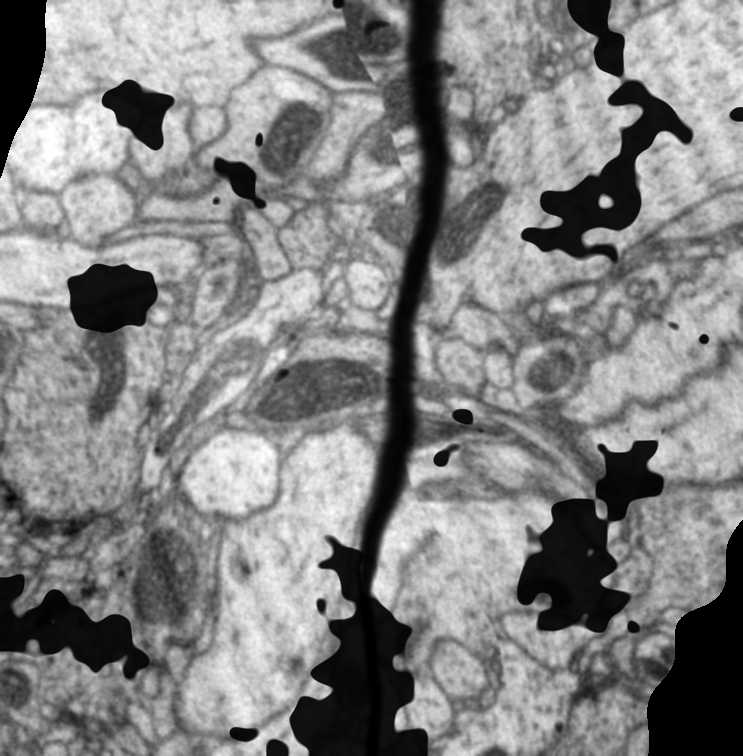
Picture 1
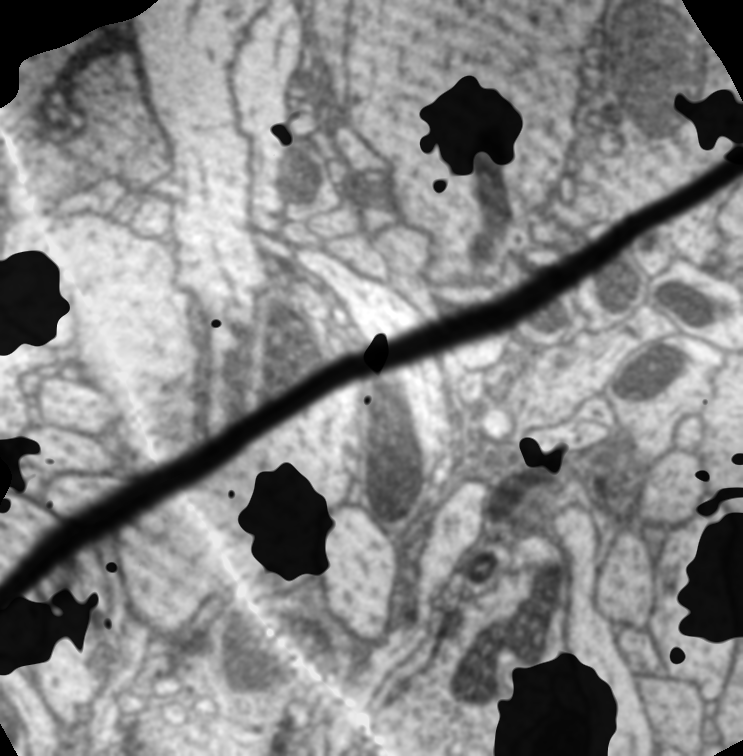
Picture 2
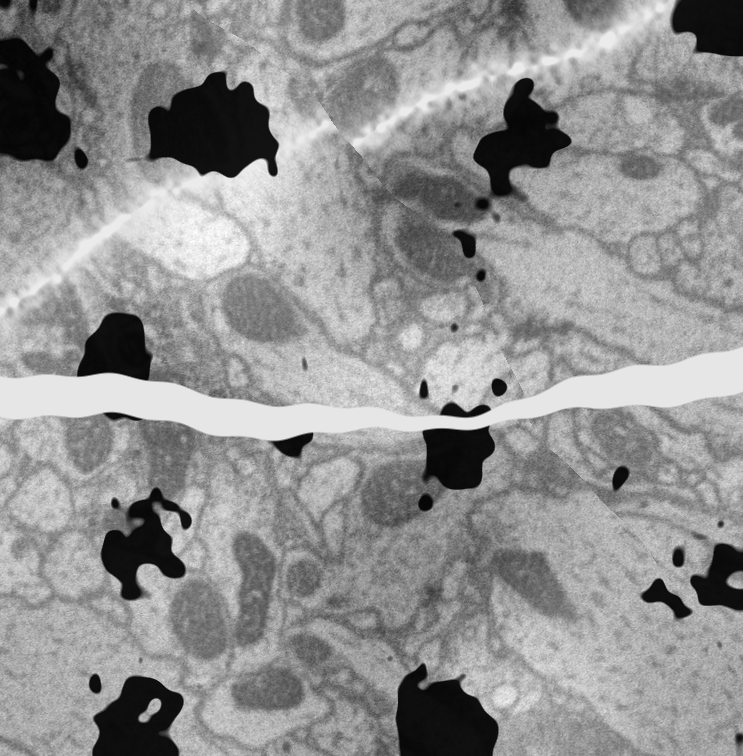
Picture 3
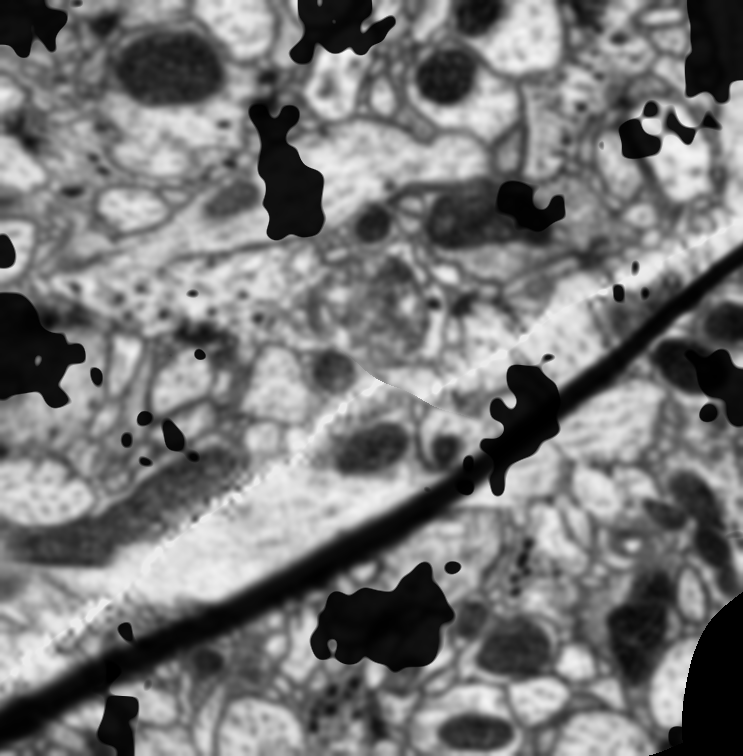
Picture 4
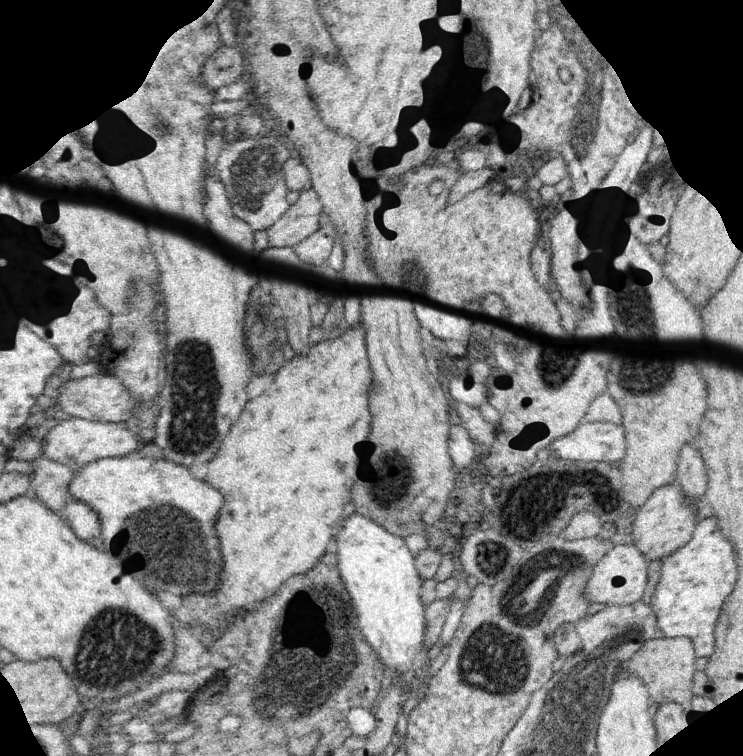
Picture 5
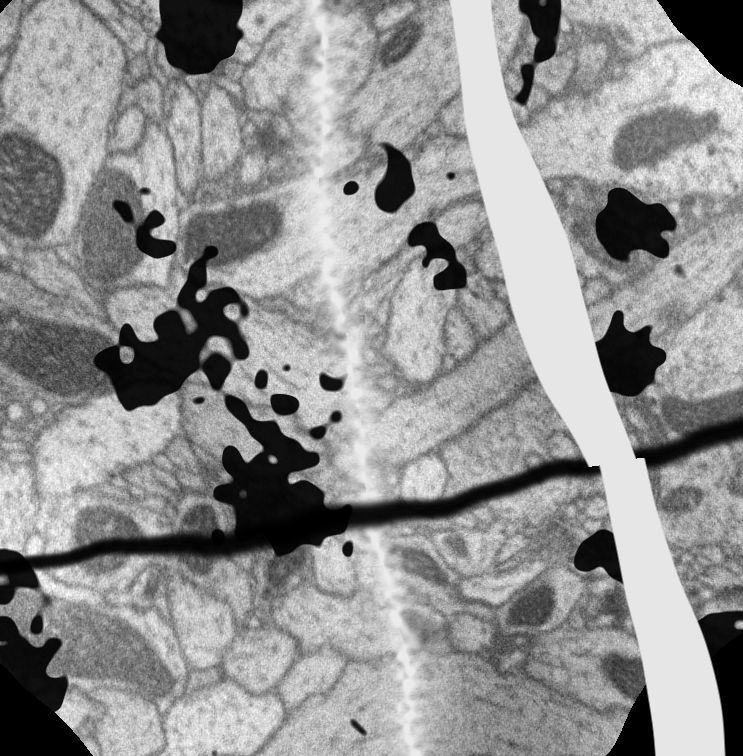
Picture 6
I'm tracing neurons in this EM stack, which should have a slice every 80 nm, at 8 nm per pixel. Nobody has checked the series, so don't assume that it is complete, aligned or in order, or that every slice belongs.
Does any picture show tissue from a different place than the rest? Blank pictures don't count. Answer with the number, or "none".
4

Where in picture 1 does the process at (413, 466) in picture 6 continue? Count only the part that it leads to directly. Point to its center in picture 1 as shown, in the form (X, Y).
(369, 287)

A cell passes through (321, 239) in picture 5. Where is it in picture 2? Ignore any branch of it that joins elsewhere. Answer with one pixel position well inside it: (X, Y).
(360, 255)

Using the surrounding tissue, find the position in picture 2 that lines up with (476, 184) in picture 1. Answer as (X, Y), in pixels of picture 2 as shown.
(523, 231)

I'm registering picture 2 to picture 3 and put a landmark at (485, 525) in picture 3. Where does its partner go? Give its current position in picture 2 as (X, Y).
(469, 236)

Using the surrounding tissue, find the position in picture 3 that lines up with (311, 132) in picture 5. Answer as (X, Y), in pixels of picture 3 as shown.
(630, 504)

